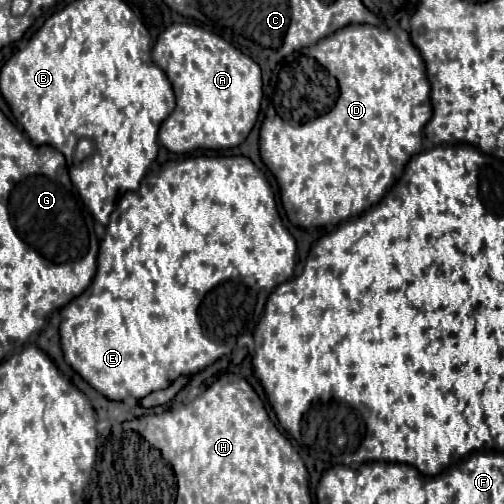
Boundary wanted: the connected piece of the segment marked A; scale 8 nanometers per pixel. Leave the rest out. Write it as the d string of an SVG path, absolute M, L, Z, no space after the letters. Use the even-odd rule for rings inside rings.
M171 24L159 38L153 48L153 64L159 66L169 82L173 84L177 106L169 114L169 118L159 128L159 142L175 152L175 154L191 154L197 150L223 150L223 148L235 148L253 130L259 108L261 108L261 68L257 62L253 62L249 56L245 56L241 50L233 48L229 42L225 42L221 36L207 32L195 24Z

